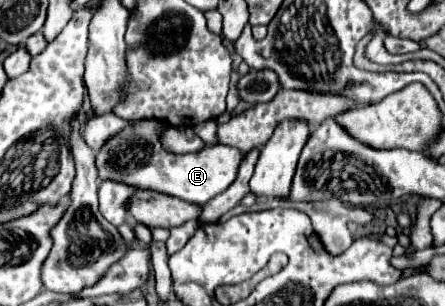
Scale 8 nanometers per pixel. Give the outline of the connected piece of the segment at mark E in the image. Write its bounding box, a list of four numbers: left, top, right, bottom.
[96,119,242,205]

